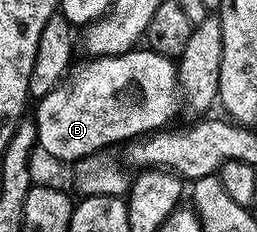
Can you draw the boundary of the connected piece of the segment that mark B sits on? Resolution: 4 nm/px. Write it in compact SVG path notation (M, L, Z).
M133 49L122 53L121 55L101 55L99 57L92 57L87 60L89 63L84 63L81 67L73 66L68 71L66 78L59 86L56 86L52 92L46 93L38 99L35 104L36 115L34 114L34 122L36 124L36 142L41 152L45 151L52 159L57 159L60 163L72 163L72 165L79 164L80 160L87 159L88 156L103 152L104 147L108 147L111 143L127 144L129 141L135 140L137 137L147 136L149 133L155 133L161 129L167 128L168 123L176 115L176 110L181 110L182 96L180 94L180 80L178 78L178 67L173 60L162 57L158 53L147 49Z

